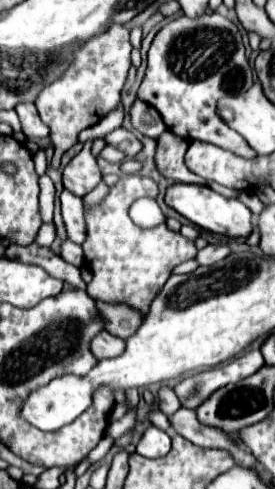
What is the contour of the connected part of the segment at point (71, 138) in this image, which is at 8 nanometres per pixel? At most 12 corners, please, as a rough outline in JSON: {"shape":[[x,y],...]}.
{"shape":[[110,25],[36,99],[51,165],[120,103],[130,31]]}

